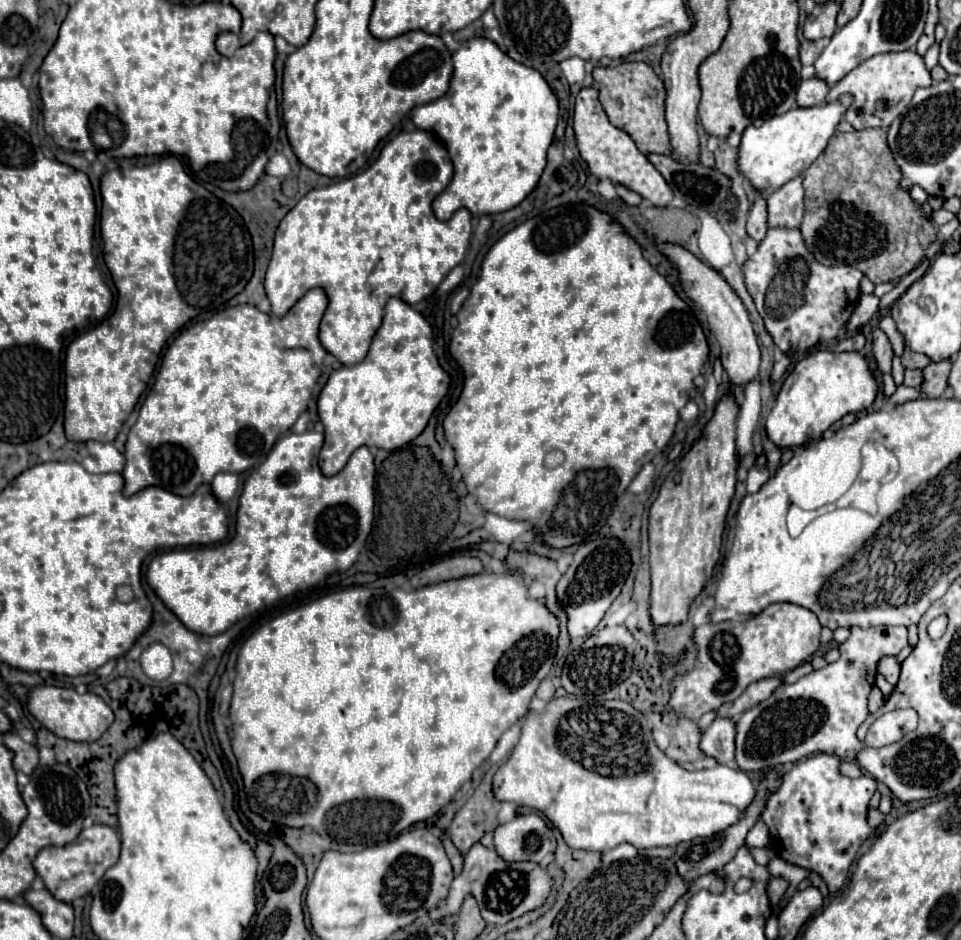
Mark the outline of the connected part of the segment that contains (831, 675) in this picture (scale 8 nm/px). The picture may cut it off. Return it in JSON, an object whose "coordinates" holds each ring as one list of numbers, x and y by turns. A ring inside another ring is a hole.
{"coordinates":[[872,627,872,629,850,629,850,639,840,645,840,659,826,667,800,677,796,683,782,683,762,703,744,711,736,721,736,765,742,771,764,773,766,769,796,763,802,757,814,753,838,755,842,761,854,761,862,751,862,741,856,737,856,729,868,717,868,693,876,681,876,663,884,655,898,655,906,645,906,627]]}

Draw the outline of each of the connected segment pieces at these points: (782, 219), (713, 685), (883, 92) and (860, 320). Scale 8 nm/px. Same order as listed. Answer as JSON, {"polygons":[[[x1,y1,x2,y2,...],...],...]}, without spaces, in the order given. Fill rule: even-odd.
{"polygons":[[[802,177,792,179,784,187,766,195,768,205,768,227,794,229,802,223,804,215,804,187]],[[792,603,770,605,744,623,722,621,718,625,702,625,692,635,700,665,688,673,674,675,668,705,678,715,698,721,700,715,740,697,750,683,766,677,782,677,808,661,820,647,820,629,818,617,812,611]],[[908,49,900,53,884,53,884,55,874,55,868,61,860,63,856,69,852,69,842,81,838,81,830,89,830,93,826,95,826,101,834,101,842,93,850,93,854,101,848,107,844,119,854,129,870,129,870,127,886,129,912,101,914,91,918,87,930,87,930,83,932,83,930,71,926,69,924,59,916,51]],[[862,295,860,301,858,301,858,305,856,305,856,309,854,309,854,313,852,313,852,317,850,317,850,321,844,327,844,333,858,331,858,327,862,327,864,323,868,323,868,319,876,313,876,309,878,309,878,297,874,297,874,295]]]}

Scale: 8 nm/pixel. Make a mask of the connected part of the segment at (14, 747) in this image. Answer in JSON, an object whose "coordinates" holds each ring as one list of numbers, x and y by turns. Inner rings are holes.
{"coordinates":[[4,733,4,745,14,753,14,769,30,775,38,765,38,751,32,743,26,743,18,737,18,733]]}

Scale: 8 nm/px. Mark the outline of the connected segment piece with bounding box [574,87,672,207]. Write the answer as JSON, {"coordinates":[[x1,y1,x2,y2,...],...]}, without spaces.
{"coordinates":[[588,87,578,93,574,107,574,131,576,131,580,157,588,163,588,169,596,179,610,179,612,183,620,183,630,191,636,191,656,207,666,207,672,201,672,189,666,185,664,177,646,159,646,155,636,149,630,135,608,121,598,101,596,87]]}

